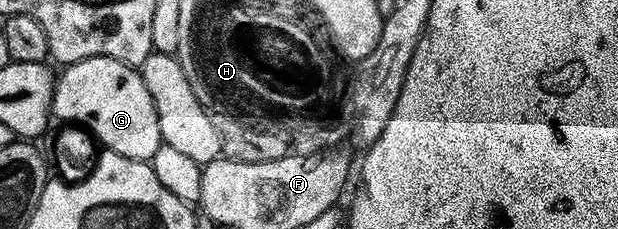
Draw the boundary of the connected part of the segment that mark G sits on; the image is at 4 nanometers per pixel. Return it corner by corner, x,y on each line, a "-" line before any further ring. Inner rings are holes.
109,55
90,57
77,63
69,63
59,72
52,89
52,115
68,125
79,125
94,136
97,144
107,150
118,153
122,157
150,161
154,153
162,145
158,113
154,109
154,101
150,97
150,89
146,89
144,79
139,70
131,63
123,63

